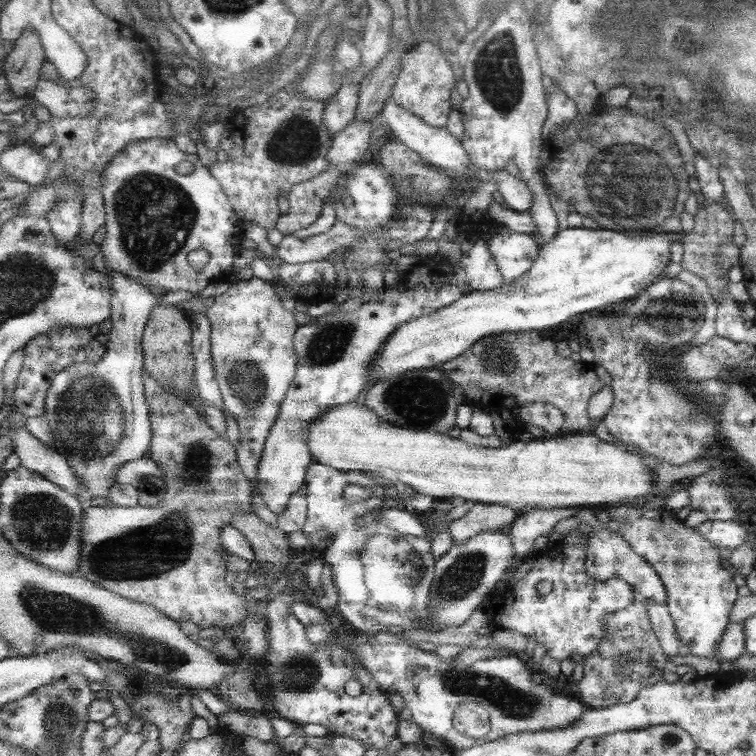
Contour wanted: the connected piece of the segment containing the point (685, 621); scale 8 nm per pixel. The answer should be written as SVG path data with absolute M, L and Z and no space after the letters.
M632 500L631 502L620 502L620 507L610 508L610 517L618 522L626 522L619 534L629 542L631 549L636 551L654 570L660 575L665 584L667 592L667 610L671 614L673 624L676 627L681 646L688 646L689 654L700 656L710 660L716 659L714 653L718 648L726 627L731 622L730 613L736 600L738 600L739 587L736 585L730 571L720 565L718 546L708 542L699 530L684 525L684 513L673 515L668 507L647 510L644 509L645 500Z

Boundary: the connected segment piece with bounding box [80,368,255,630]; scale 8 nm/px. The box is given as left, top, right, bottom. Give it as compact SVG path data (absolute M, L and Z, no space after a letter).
M144 368L144 384L151 404L155 436L151 446L152 460L165 472L169 491L162 504L155 507L123 507L111 503L95 502L85 510L83 522L83 549L80 570L84 577L100 583L108 590L124 595L134 602L143 602L164 611L177 621L194 622L202 628L219 626L228 629L247 624L248 595L234 592L226 574L227 548L221 539L226 525L244 511L253 511L255 486L243 471L237 446L222 436L194 406L167 391Z

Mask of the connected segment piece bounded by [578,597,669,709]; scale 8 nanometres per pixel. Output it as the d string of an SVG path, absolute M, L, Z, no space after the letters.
M637 597L630 606L609 614L605 621L607 633L598 649L584 657L584 674L578 683L580 702L589 709L631 702L640 694L640 690L662 681L662 674L669 668L645 612L643 598Z

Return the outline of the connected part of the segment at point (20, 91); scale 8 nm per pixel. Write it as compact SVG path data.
M27 30L14 44L3 66L10 93L16 97L34 95L48 61L44 43L35 30Z

